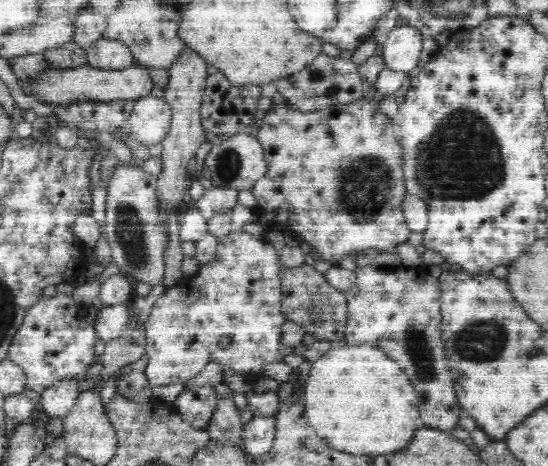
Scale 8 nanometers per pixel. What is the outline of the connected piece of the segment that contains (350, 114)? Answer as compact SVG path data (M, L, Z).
M364 97L350 104L336 104L328 106L322 111L308 111L302 113L297 109L292 109L285 104L273 104L271 108L261 114L262 122L257 134L257 138L264 148L264 157L267 163L267 172L264 177L261 177L254 183L251 191L256 198L256 208L259 215L264 215L268 219L267 225L264 226L265 230L278 230L283 233L294 232L301 236L303 241L307 241L308 245L312 246L313 254L317 259L327 261L332 266L340 265L342 259L348 256L355 256L362 253L363 250L374 249L382 250L382 252L395 253L396 247L402 243L408 242L408 238L412 231L405 222L403 216L403 204L406 197L406 187L404 175L402 175L403 167L403 151L402 146L398 143L394 135L394 126L392 125L391 118L384 115L379 109L378 104L374 100Z

